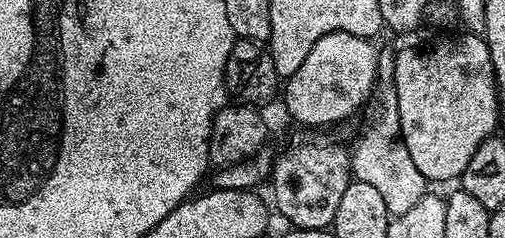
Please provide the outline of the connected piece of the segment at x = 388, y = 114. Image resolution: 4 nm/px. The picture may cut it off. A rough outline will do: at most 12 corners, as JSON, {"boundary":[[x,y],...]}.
{"boundary":[[389,37],[376,54],[377,107],[352,147],[353,178],[391,216],[428,189],[401,138]]}

